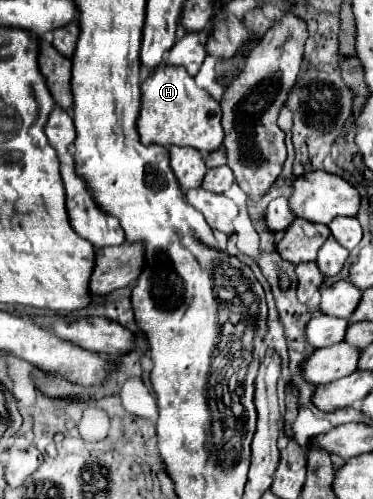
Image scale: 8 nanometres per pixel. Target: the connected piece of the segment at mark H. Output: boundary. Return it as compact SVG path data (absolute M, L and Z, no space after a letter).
M157 66L141 82L141 110L137 132L145 144L191 146L197 150L217 150L223 142L219 102L205 90L197 88L193 76L183 66Z

